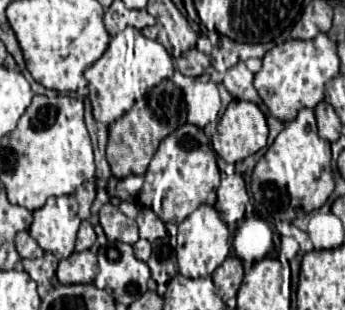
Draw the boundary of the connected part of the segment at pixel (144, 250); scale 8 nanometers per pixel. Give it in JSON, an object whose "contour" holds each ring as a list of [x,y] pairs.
{"contour":[[[139,239],[133,245],[133,249],[135,249],[135,257],[139,257],[139,261],[149,261],[149,257],[151,257],[151,243],[149,241]]]}

